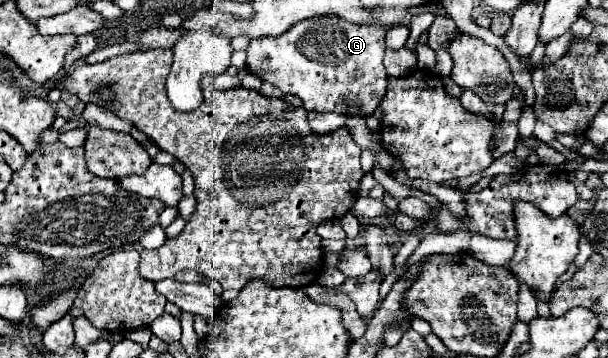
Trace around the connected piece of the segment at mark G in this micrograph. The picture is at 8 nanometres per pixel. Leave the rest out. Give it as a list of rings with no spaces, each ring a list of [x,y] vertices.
[[[320,16],[312,20],[298,22],[290,32],[284,32],[278,38],[262,36],[250,42],[246,48],[246,66],[248,72],[258,76],[260,80],[266,80],[274,84],[284,94],[294,94],[304,100],[306,110],[316,112],[338,112],[344,116],[372,116],[374,110],[380,106],[384,94],[388,76],[382,66],[384,58],[384,36],[386,26],[382,24],[350,24],[338,16]]]

